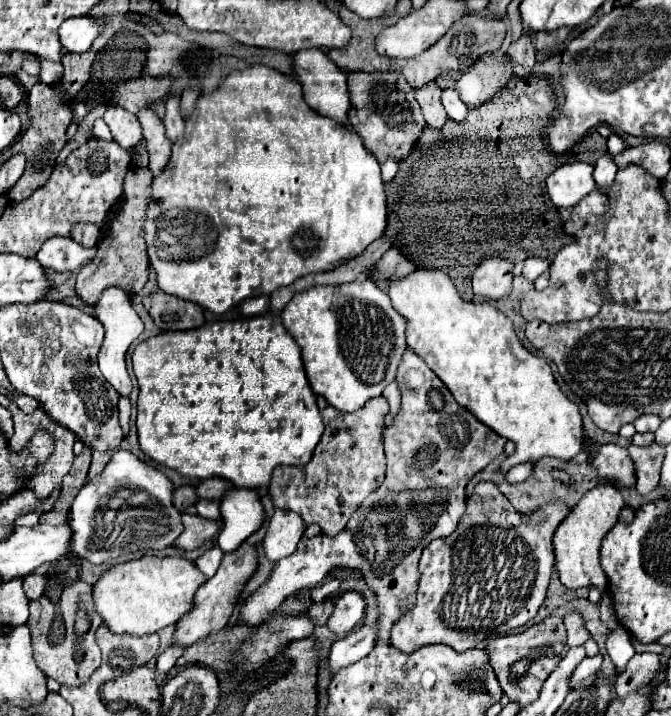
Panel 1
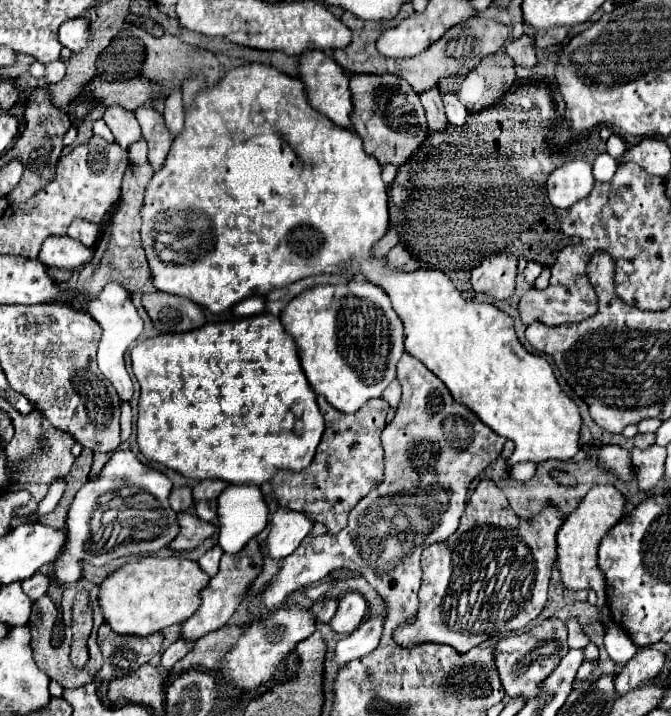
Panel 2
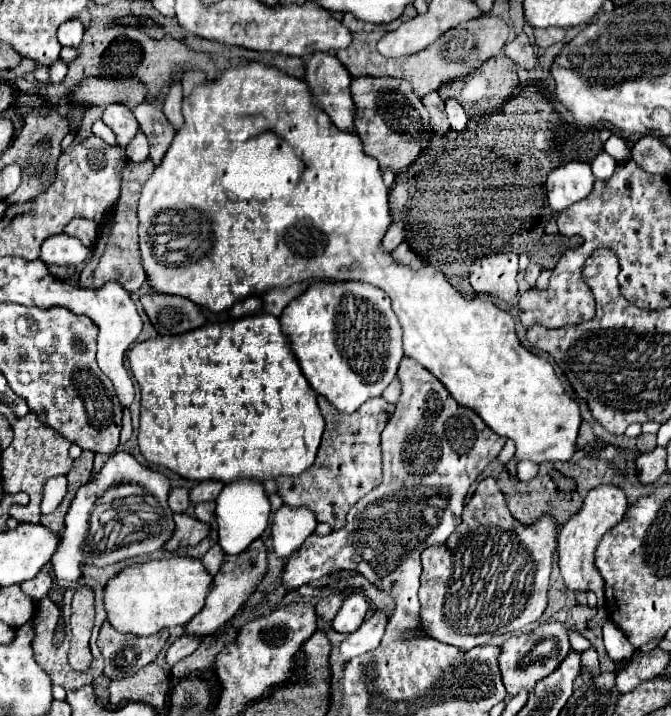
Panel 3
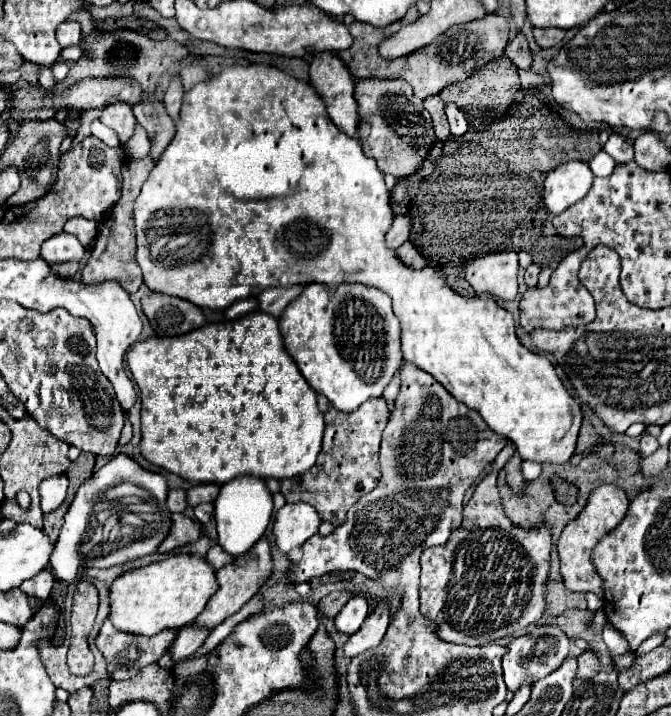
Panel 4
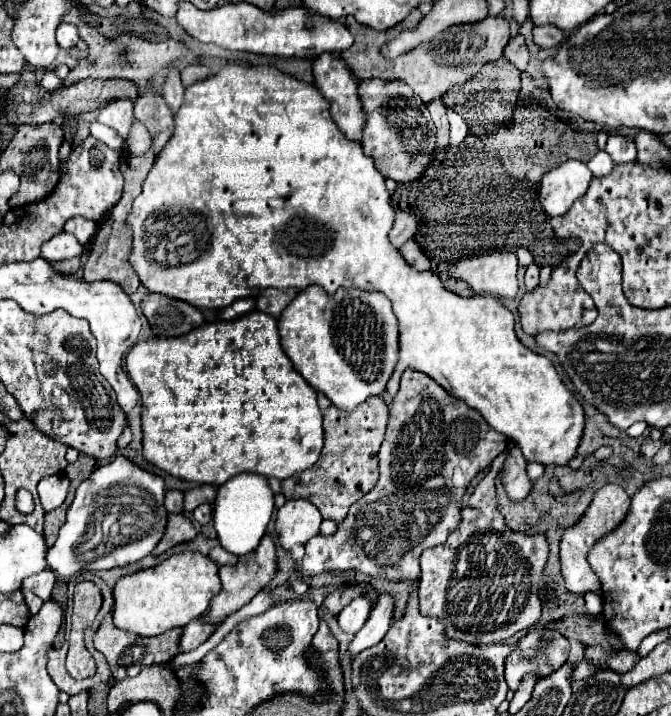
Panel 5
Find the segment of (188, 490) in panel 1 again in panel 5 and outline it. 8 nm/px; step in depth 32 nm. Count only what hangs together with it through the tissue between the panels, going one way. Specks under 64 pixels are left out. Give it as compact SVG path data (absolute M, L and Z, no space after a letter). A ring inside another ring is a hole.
M170 490L166 492L166 498L164 498L164 508L168 512L182 512L182 492L178 490Z

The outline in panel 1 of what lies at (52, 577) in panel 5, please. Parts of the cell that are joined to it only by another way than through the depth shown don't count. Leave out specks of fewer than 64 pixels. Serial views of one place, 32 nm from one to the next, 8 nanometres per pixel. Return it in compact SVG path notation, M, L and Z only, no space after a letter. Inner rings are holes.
M34 574L34 576L26 576L24 580L24 592L30 600L38 600L44 594L46 588L46 576L42 574Z

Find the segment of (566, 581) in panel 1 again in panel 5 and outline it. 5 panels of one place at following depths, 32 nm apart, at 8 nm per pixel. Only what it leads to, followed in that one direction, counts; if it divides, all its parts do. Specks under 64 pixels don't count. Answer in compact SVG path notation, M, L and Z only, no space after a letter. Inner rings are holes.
M606 484L606 488L602 488L602 492L598 492L598 496L594 496L590 508L586 510L586 516L578 524L574 524L574 528L566 530L566 536L562 536L562 544L560 544L560 560L562 560L562 574L566 580L566 588L570 592L574 592L574 594L600 592L600 580L588 568L590 564L586 562L586 554L596 544L596 540L600 540L604 534L612 532L624 520L628 508L630 508L630 496L618 484Z

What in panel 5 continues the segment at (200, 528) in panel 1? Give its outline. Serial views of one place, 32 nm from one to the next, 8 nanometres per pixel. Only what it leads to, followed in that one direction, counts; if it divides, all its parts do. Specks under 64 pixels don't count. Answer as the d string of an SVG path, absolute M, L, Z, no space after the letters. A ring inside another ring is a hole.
M168 514L168 524L166 524L166 532L162 536L162 540L156 544L154 548L154 556L166 552L168 548L176 546L176 544L182 544L182 542L188 542L196 536L196 530L194 526L190 524L190 520L184 516L184 514Z

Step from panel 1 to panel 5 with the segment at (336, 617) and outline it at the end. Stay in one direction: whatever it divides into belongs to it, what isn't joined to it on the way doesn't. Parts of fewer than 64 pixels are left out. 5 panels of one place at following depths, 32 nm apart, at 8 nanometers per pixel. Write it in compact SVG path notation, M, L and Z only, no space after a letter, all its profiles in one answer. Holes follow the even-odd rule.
M360 596L356 600L352 600L340 614L338 614L338 624L344 632L356 634L364 622L368 620L368 614L372 610L372 602L368 596Z

